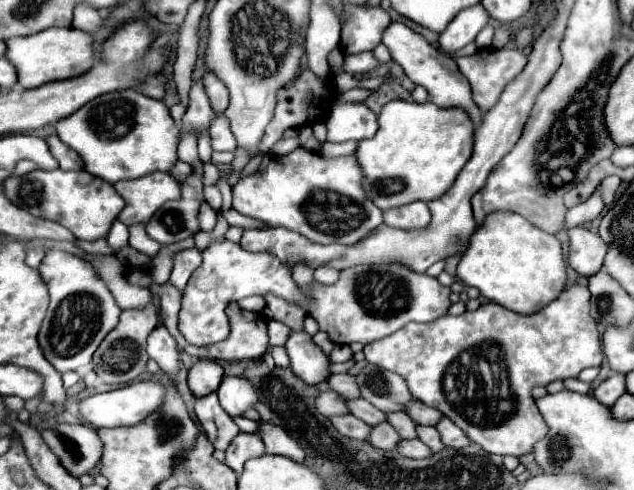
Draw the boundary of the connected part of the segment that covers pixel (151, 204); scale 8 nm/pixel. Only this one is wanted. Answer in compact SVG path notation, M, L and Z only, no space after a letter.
M152 172L142 178L122 180L116 182L114 188L126 202L126 208L118 216L118 220L126 226L148 222L164 202L180 198L180 184L166 172Z

